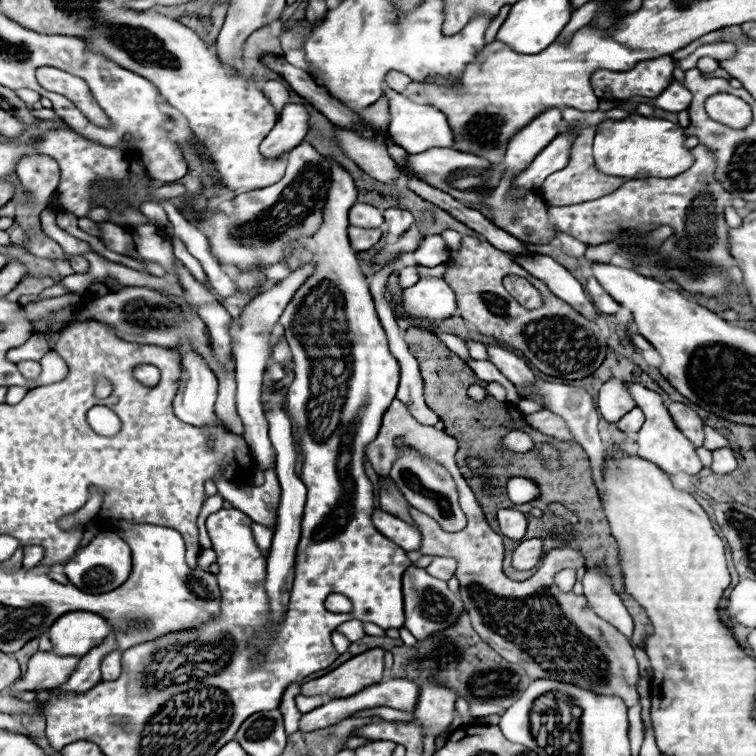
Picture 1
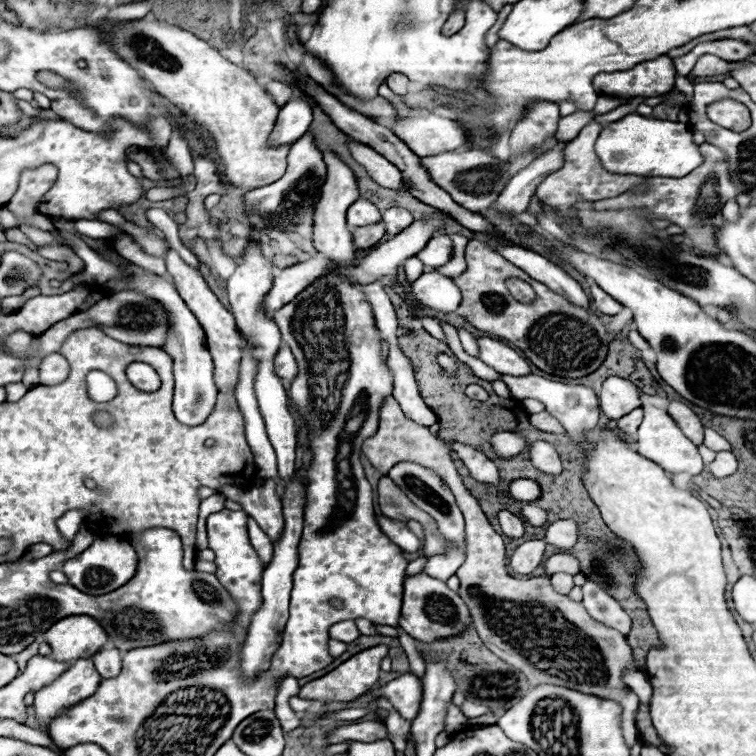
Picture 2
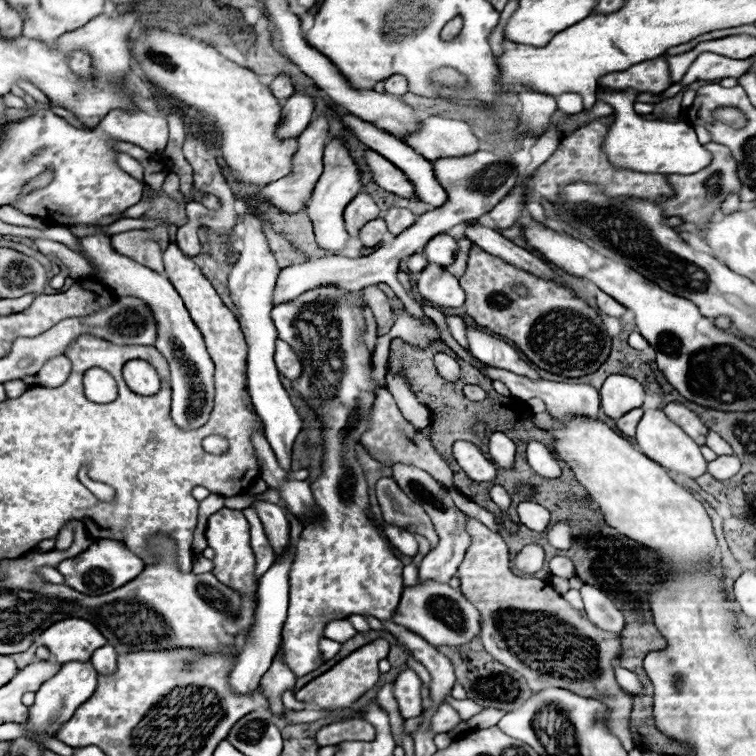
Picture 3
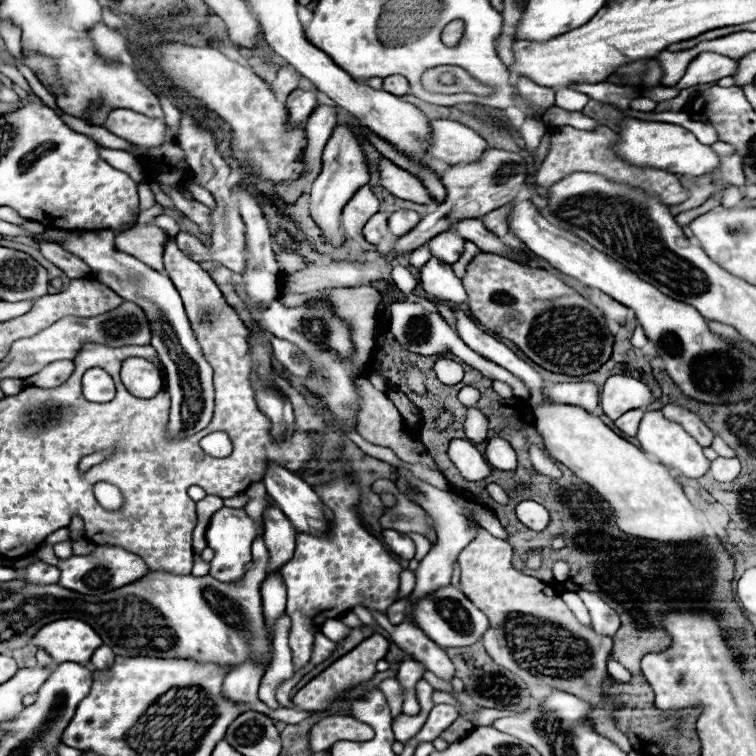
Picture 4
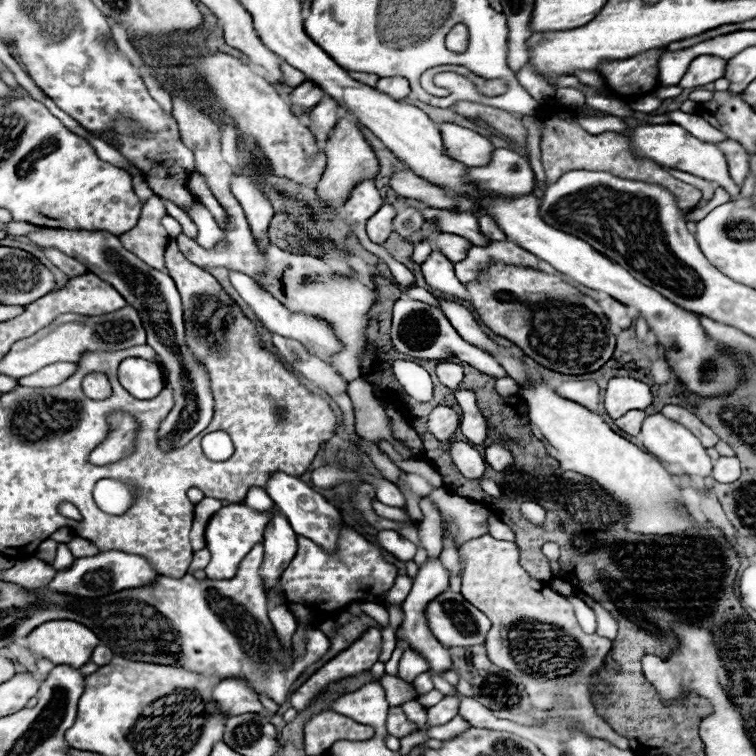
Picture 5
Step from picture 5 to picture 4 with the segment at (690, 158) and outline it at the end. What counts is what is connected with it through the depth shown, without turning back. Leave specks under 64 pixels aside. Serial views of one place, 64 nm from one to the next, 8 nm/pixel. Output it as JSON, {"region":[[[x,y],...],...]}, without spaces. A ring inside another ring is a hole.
{"region":[[[624,118],[620,130],[620,144],[616,144],[618,156],[622,156],[626,162],[634,166],[650,166],[650,168],[662,168],[672,174],[688,174],[688,176],[706,176],[714,174],[720,168],[718,154],[696,140],[692,132],[678,124],[668,122],[640,122],[636,118]],[[726,186],[726,188],[724,188],[724,192],[726,192],[726,204],[722,204],[722,206],[734,208],[734,206],[742,200],[742,192],[740,192],[740,188],[738,188],[738,186]]]}

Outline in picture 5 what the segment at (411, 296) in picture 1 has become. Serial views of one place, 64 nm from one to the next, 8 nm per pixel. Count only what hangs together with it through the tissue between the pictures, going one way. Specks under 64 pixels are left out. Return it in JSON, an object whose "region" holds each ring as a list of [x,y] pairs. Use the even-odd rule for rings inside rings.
{"region":[[[434,248],[432,254],[422,262],[422,272],[432,292],[468,298],[468,290],[458,282],[454,274],[454,262],[450,262],[438,248]]]}

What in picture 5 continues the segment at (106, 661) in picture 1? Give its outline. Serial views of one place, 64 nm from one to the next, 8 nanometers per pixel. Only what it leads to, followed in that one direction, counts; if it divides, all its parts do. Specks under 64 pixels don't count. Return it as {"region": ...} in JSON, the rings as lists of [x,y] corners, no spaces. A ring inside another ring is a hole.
{"region":[[[98,644],[94,654],[92,654],[92,662],[100,664],[100,666],[106,666],[112,658],[114,658],[114,652],[108,646],[104,646],[104,644]]]}

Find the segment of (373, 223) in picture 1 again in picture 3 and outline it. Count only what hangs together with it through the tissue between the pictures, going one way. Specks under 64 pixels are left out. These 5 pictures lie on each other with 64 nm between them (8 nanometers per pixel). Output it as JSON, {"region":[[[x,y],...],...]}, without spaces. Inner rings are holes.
{"region":[[[360,192],[346,208],[344,208],[344,224],[350,236],[358,236],[358,230],[370,222],[374,216],[380,216],[376,202],[366,194]]]}

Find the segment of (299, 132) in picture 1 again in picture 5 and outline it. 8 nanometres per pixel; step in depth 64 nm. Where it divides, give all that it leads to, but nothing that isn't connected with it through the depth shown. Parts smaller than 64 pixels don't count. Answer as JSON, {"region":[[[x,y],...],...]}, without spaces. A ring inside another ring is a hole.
{"region":[[[306,80],[304,84],[300,84],[298,88],[294,88],[294,92],[290,94],[290,102],[294,108],[298,108],[298,112],[308,112],[314,108],[314,104],[320,102],[320,98],[324,96],[324,90],[316,84],[312,84],[310,80]]]}

